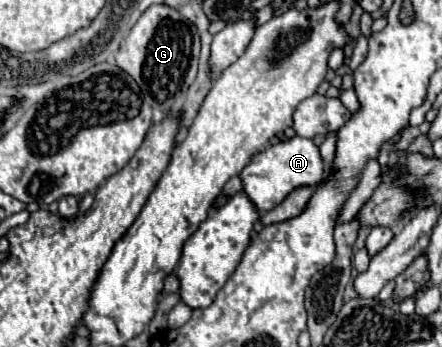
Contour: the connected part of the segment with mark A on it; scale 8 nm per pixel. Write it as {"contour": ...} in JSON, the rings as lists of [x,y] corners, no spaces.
{"contour":[[[291,137],[279,145],[273,145],[251,159],[251,163],[241,171],[243,189],[249,195],[249,199],[257,205],[261,213],[273,209],[279,205],[291,191],[299,187],[317,187],[323,185],[327,179],[327,163],[323,161],[319,149],[311,139],[303,137]]]}

